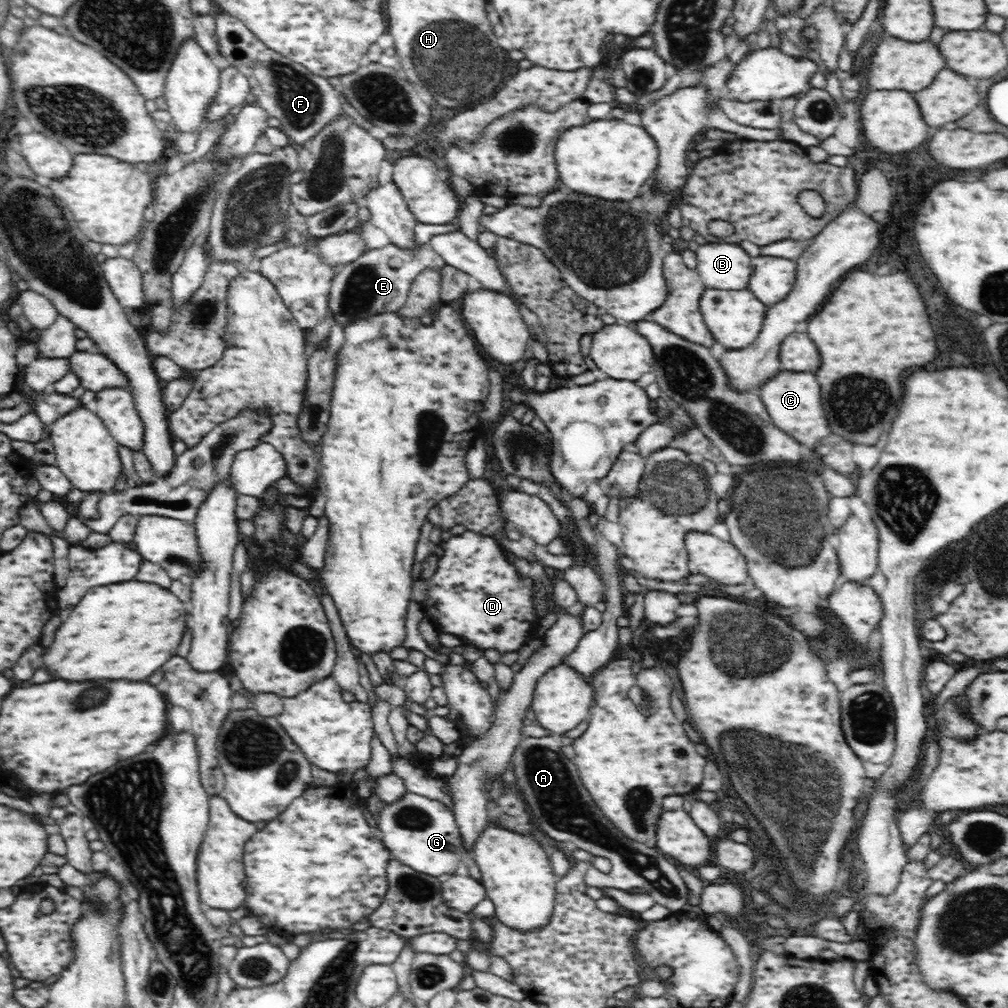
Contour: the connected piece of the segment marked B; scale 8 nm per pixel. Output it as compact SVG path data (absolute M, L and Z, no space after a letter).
M705 242L695 250L696 270L705 287L738 291L748 287L753 265L750 256L739 244Z

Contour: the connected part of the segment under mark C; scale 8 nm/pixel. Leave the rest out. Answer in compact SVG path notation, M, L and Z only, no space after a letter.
M781 369L761 385L758 389L758 395L767 410L766 414L770 415L780 430L784 430L786 434L796 438L798 442L806 444L806 447L814 448L818 436L824 438L830 434L824 410L820 406L820 392L818 390L820 390L820 384L814 374Z

